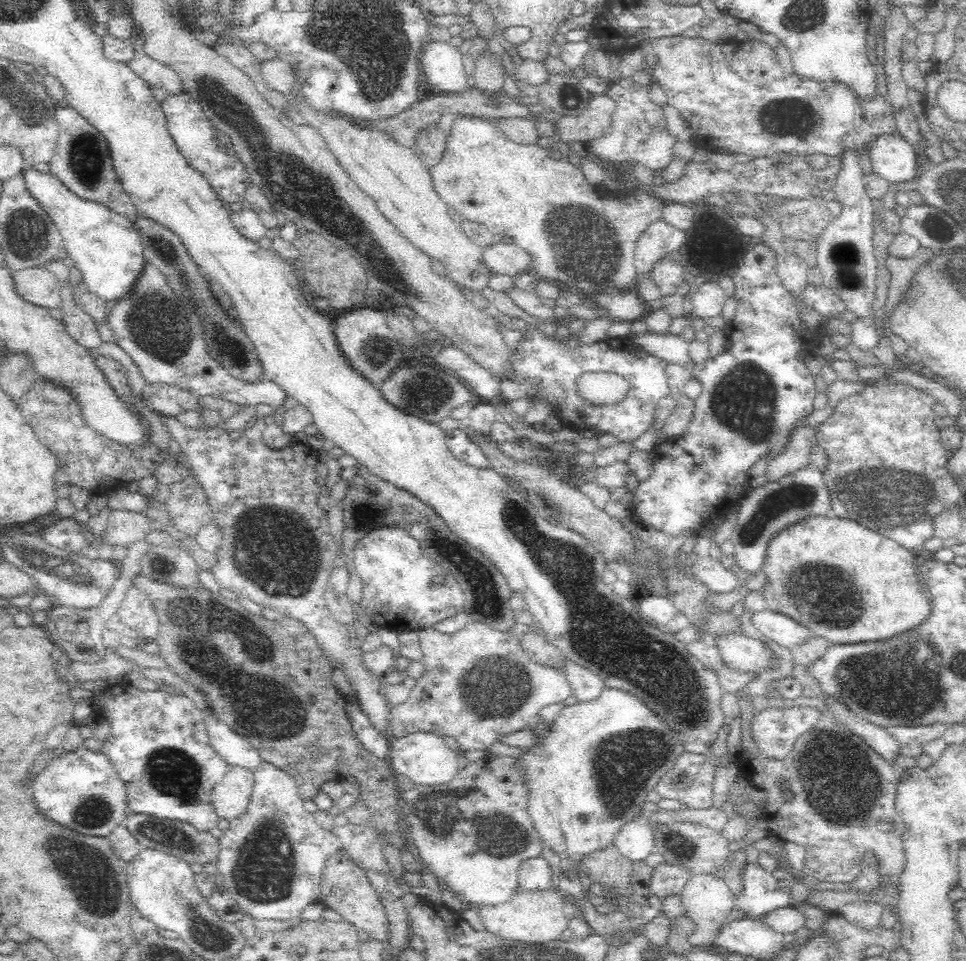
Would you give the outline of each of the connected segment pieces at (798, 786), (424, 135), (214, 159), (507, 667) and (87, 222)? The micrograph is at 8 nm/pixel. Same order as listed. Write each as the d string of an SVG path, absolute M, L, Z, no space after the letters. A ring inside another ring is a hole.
M749 692L749 695L736 695L736 701L740 708L742 742L736 761L738 772L766 792L762 811L772 814L772 819L765 822L770 835L804 847L805 862L801 874L821 881L852 882L860 873L863 857L871 852L878 856L881 874L897 876L904 864L901 834L906 829L895 807L901 783L898 769L889 766L862 738L836 721L829 705L814 695L789 700L786 704L816 709L820 715L816 724L796 739L786 758L764 757L750 738L748 726L760 708L775 700L770 694ZM785 790L793 794L790 802L782 797Z
M438 121L419 129L415 135L413 148L425 168L432 170L444 156L451 132L438 128Z
M180 93L168 95L160 102L160 105L165 112L168 131L179 151L189 161L190 166L206 177L206 180L225 204L243 202L246 186L251 182L249 174L236 159L232 159L224 153L224 149L209 126L209 122L206 121L205 112L198 101L186 93Z
M471 621L454 633L439 633L433 627L423 628L417 633L424 673L416 678L416 684L409 690L406 702L388 707L389 731L396 736L418 731L435 732L447 738L460 753L467 750L486 752L494 742L501 742L506 735L525 729L538 718L545 706L556 702L564 703L571 695L565 675L531 661L516 635Z
M28 166L24 173L31 194L60 229L65 251L82 273L82 282L88 291L111 304L118 304L131 297L147 265L143 257L144 247L131 221L100 203L78 198L51 172L36 171Z

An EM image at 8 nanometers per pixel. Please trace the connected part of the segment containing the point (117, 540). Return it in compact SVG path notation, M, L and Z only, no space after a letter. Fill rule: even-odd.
M113 509L107 512L103 539L110 546L128 547L132 542L144 540L151 531L149 519L140 512Z

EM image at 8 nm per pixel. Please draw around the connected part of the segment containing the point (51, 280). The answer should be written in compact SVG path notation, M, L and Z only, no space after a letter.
M43 266L14 271L10 276L20 299L48 310L58 308L62 283Z

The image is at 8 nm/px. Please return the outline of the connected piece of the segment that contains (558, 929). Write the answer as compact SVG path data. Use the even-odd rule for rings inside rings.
M516 890L506 904L480 904L475 906L478 916L484 926L484 930L488 931L495 937L501 939L531 944L548 944L549 941L556 941L558 936L562 934L562 930L566 930L568 919L564 915L563 903L560 894L556 894L554 890Z

